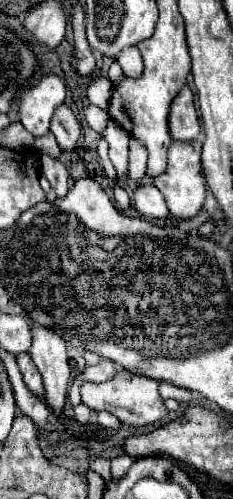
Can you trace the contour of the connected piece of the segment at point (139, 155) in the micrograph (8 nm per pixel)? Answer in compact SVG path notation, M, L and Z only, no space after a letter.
M130 137L130 153L128 153L128 175L132 181L142 183L144 175L146 175L146 161L148 161L148 153L146 147L142 145L142 141L138 141L136 137Z

